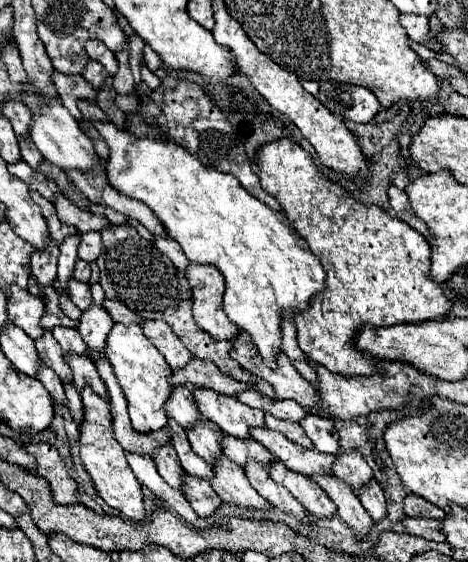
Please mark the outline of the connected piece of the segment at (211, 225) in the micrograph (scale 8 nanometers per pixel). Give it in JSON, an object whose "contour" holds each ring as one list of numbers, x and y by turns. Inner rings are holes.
{"contour":[[95,122,95,128,97,128,99,134,105,138,107,146,109,146,109,150,111,150,111,156,109,156,109,160,107,160,107,178,109,178,109,184,111,184,115,190,119,190,121,194,127,194,127,196,131,196,131,198,135,198,135,200,145,202,145,204,157,214,157,218,165,224,165,228,167,228,167,232,173,236,173,240,177,240,177,242,181,244,181,248,183,248,185,256,189,258,189,262,193,262,193,264,211,264,211,266,215,266,215,268,225,276,225,296,223,296,223,298,225,298,225,312,227,312,229,320,235,322,237,326,241,326,247,334,251,334,253,344,257,346,257,350,259,350,263,362,265,362,269,368,275,368,275,370,277,370,277,366,279,366,277,356,279,356,279,352,283,352,283,350,281,350,281,340,283,340,283,338,281,338,281,322,283,322,283,318,295,318,299,312,309,310,311,300,325,288,325,270,323,270,319,258,315,258,315,256,311,254,309,244,295,232,295,228,291,228,291,224,289,224,289,220,285,218,285,214,273,212,273,210,267,208,261,200,257,200,255,196,251,196,251,194,239,184,239,180,235,180,231,174,223,174,223,172,217,172,217,170,211,170,211,168,203,166,197,156,189,154,185,148,177,146,175,142,161,142,161,140,153,140,153,138,137,138,137,136,133,136,133,134,127,132,127,130,119,130,119,128,117,128,115,124,111,124,111,122]]}

